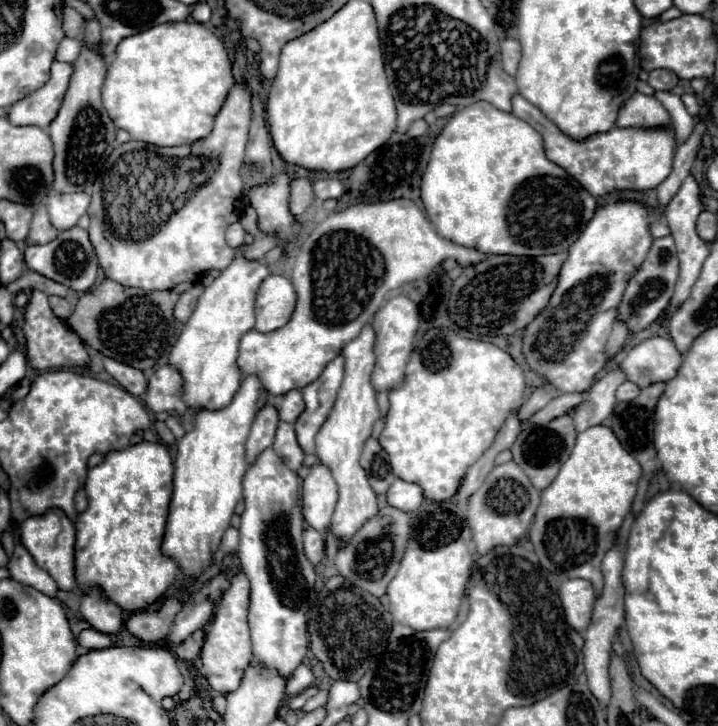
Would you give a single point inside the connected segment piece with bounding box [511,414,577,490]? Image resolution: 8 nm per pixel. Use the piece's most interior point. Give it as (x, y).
(540, 452)

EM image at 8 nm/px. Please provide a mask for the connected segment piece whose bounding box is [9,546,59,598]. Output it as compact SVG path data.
M15 546L13 558L9 560L9 574L13 580L17 580L25 586L33 586L35 590L41 590L43 594L47 594L51 598L59 590L55 580L33 562L31 554L23 546Z

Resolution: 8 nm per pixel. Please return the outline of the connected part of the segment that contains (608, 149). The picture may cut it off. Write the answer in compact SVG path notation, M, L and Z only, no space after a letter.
M513 96L513 114L527 124L531 124L545 140L545 154L551 162L559 164L573 178L577 178L583 188L595 198L605 196L613 190L651 190L659 186L673 170L673 156L677 148L675 132L671 126L659 128L611 128L587 136L585 140L575 140L561 132L543 112L527 102L523 96Z

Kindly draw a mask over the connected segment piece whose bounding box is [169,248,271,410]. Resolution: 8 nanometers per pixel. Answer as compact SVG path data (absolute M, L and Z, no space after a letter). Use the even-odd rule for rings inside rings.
M243 248L235 252L233 262L209 284L197 300L197 308L173 346L169 364L177 366L183 374L183 398L191 408L219 410L233 400L237 386L241 386L241 370L237 366L239 340L255 326L255 294L257 286L271 274L271 268L263 260L249 260L243 256Z

